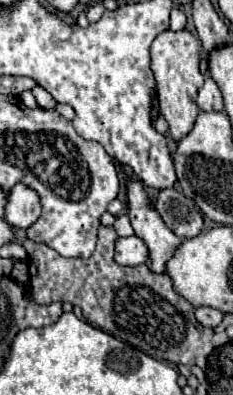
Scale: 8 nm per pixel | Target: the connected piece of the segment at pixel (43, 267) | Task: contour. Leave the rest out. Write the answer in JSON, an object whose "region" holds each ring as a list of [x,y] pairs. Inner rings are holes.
{"region":[[[99,227],[95,253],[87,259],[67,259],[43,243],[25,239],[23,247],[29,255],[29,285],[35,301],[39,305],[69,301],[83,309],[83,317],[89,325],[119,337],[149,357],[167,361],[171,365],[197,365],[205,369],[207,357],[213,351],[213,329],[203,327],[195,319],[195,307],[173,289],[169,275],[157,275],[149,271],[147,265],[117,265],[113,261],[115,239],[117,233],[113,227]],[[97,289],[103,289],[105,293],[101,299],[95,295]]]}

